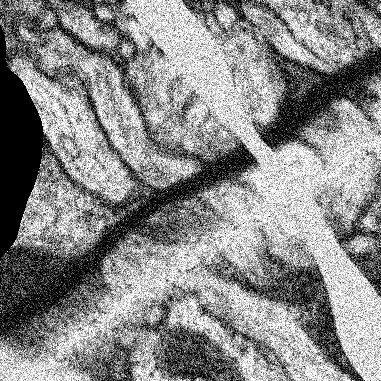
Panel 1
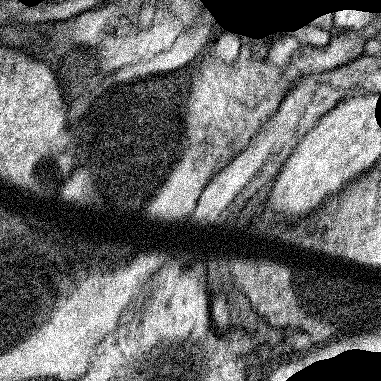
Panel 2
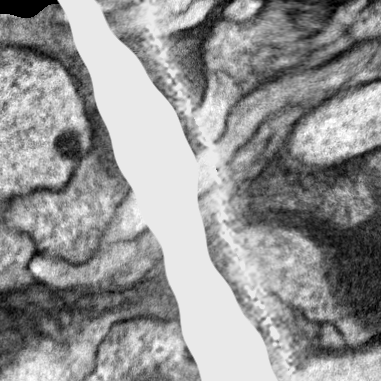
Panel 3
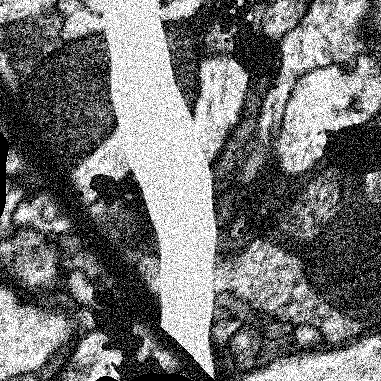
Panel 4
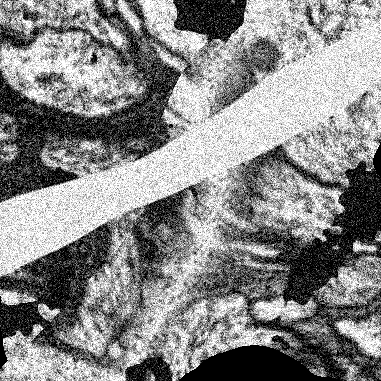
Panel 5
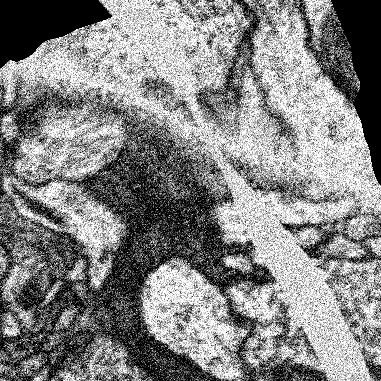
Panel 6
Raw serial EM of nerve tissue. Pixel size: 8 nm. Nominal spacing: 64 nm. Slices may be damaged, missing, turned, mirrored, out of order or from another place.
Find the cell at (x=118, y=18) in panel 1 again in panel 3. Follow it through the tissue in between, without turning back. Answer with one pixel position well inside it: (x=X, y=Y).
(x=343, y=20)

